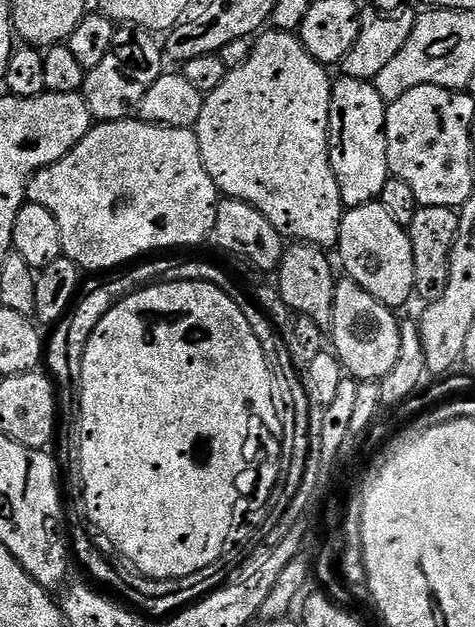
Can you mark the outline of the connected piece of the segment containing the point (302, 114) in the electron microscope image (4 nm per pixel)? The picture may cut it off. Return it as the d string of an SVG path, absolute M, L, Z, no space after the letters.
M260 32L254 38L249 59L245 59L245 63L241 63L241 67L230 70L227 78L221 83L221 87L217 87L217 91L204 96L201 119L194 128L201 147L201 159L205 163L205 171L209 171L209 179L213 179L213 183L219 188L219 192L224 198L244 201L257 207L257 211L261 211L261 215L265 215L265 219L269 219L269 223L273 223L273 227L278 231L280 237L290 239L295 243L317 245L320 249L327 251L330 250L330 245L331 248L338 246L339 232L345 212L339 184L333 175L331 166L331 146L327 144L333 77L327 74L330 73L328 66L322 65L317 59L313 59L313 55L309 55L309 51L305 51L305 47L299 42L295 33L267 32Z

